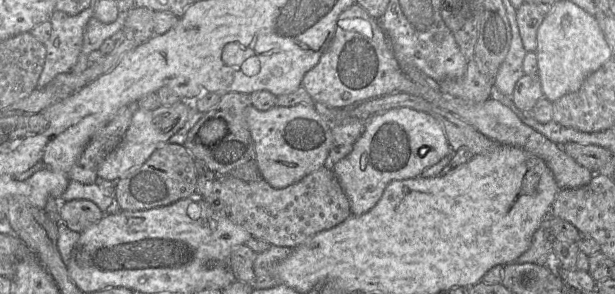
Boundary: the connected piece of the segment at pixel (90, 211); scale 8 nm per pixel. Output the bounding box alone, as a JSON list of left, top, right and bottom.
[59,200,105,233]

